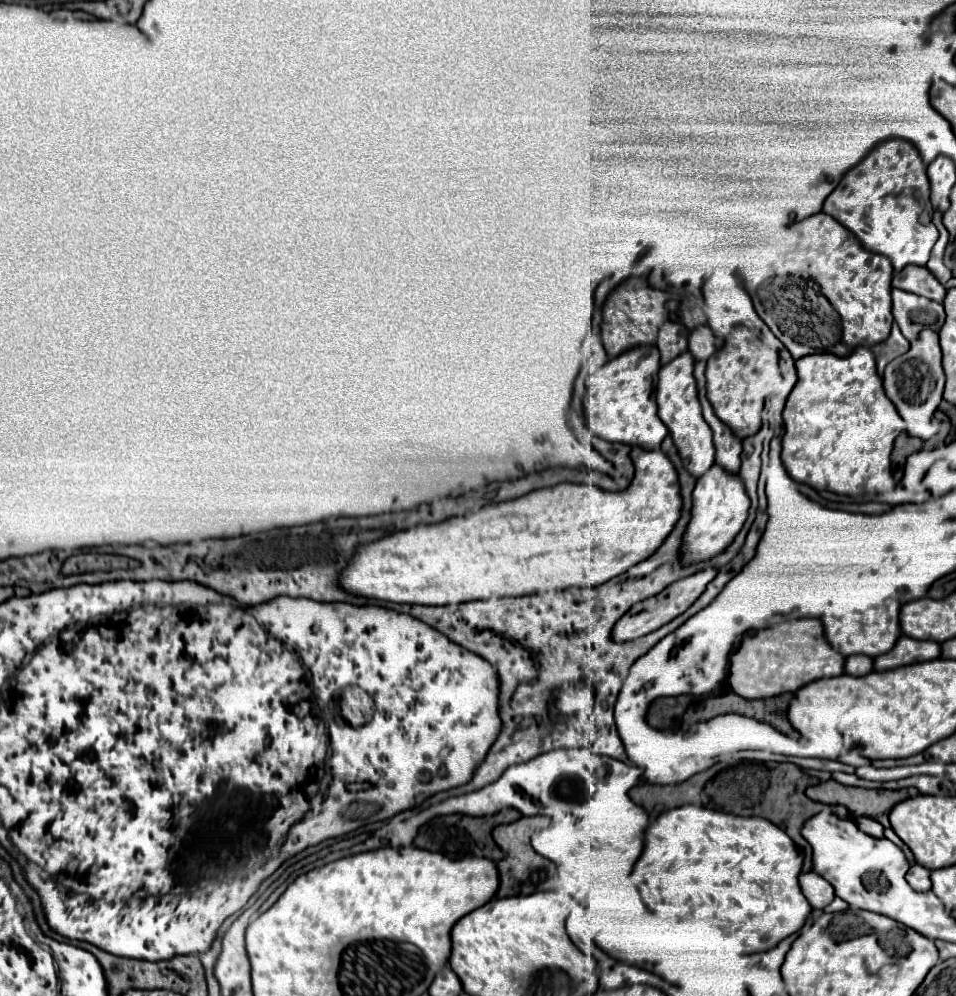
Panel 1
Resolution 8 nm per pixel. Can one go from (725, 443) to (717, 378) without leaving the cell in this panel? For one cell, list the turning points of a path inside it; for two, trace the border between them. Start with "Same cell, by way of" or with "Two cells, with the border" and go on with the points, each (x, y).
Two cells, with the border (712, 407), (716, 417), (720, 421), (725, 422), (733, 430), (733, 434), (741, 438), (742, 441)

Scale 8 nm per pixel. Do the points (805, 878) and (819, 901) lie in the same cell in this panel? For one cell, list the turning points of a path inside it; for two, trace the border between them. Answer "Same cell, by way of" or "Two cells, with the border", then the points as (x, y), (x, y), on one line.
Same cell, by way of (809, 892)

